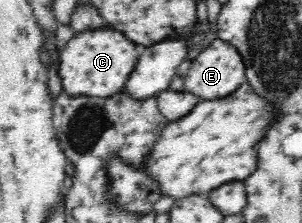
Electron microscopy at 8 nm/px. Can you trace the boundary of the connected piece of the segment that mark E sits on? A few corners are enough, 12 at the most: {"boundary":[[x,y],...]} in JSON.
{"boundary":[[216,38],[192,61],[185,91],[221,99],[245,83],[241,54]]}

